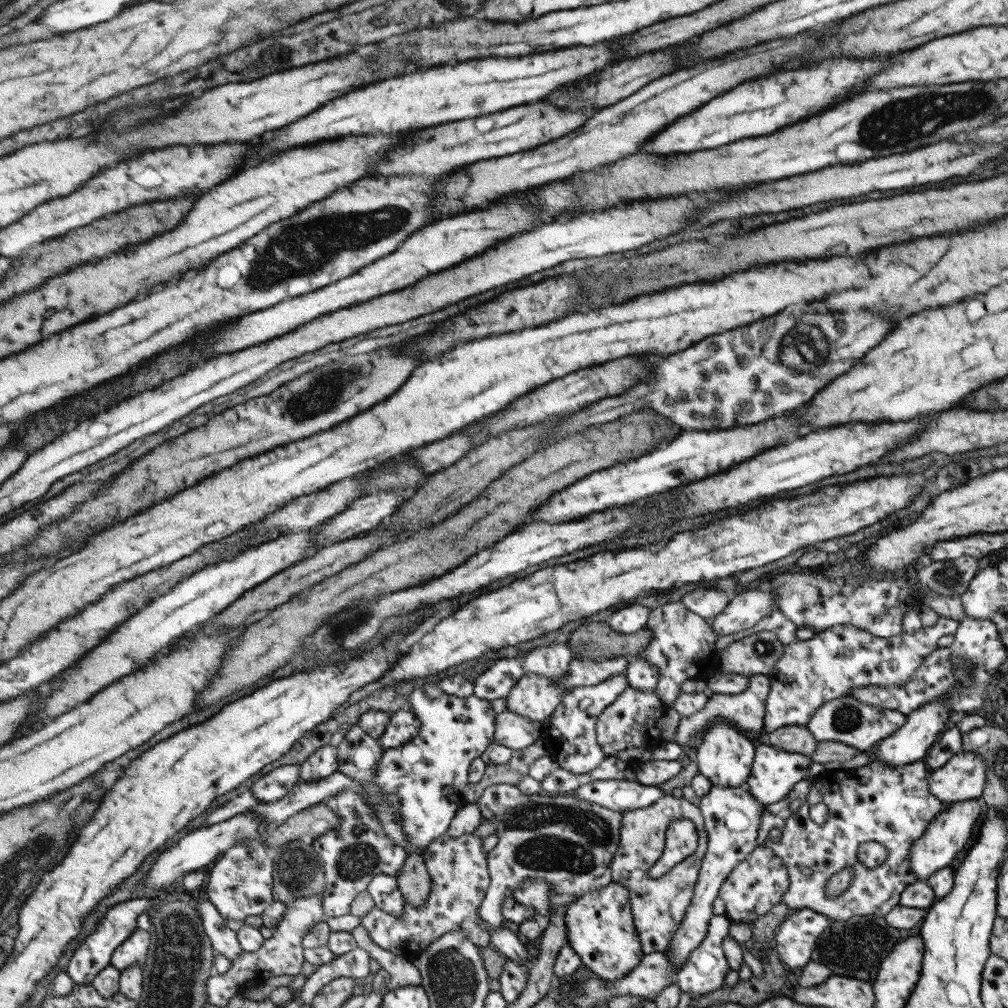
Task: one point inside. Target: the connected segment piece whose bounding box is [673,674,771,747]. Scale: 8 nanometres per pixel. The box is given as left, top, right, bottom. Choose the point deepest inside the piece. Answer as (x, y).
(745, 710)

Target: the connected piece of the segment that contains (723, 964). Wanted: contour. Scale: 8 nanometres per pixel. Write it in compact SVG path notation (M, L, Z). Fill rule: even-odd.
M713 915L709 919L705 938L687 955L686 961L676 972L675 984L680 992L689 992L692 996L704 995L721 988L724 984L725 975L730 971L721 943L728 936L729 919L723 915Z

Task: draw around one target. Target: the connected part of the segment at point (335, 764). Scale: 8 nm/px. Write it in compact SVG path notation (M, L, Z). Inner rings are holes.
M328 744L319 748L301 765L301 781L313 782L327 778L334 772L339 771L339 768L338 747Z

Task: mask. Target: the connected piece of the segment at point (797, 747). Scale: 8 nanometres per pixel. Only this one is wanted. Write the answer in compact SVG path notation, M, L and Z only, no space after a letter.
M788 725L772 730L767 736L769 746L784 752L793 752L811 757L816 741L805 726Z

